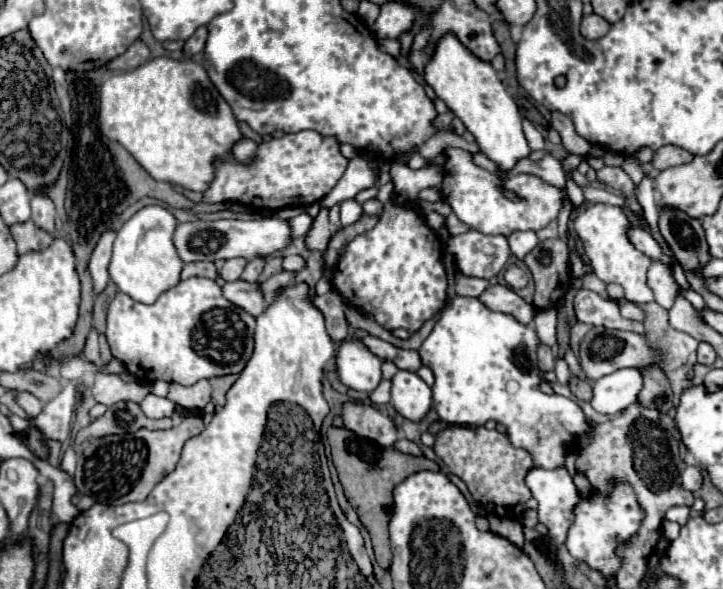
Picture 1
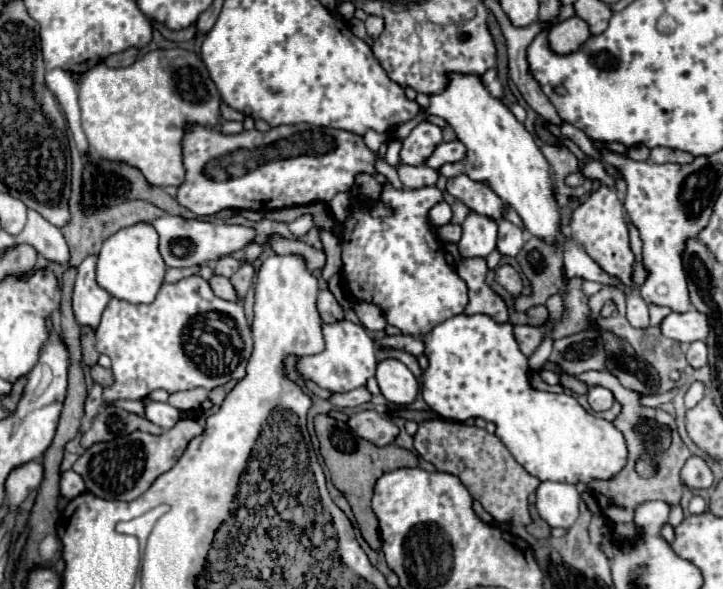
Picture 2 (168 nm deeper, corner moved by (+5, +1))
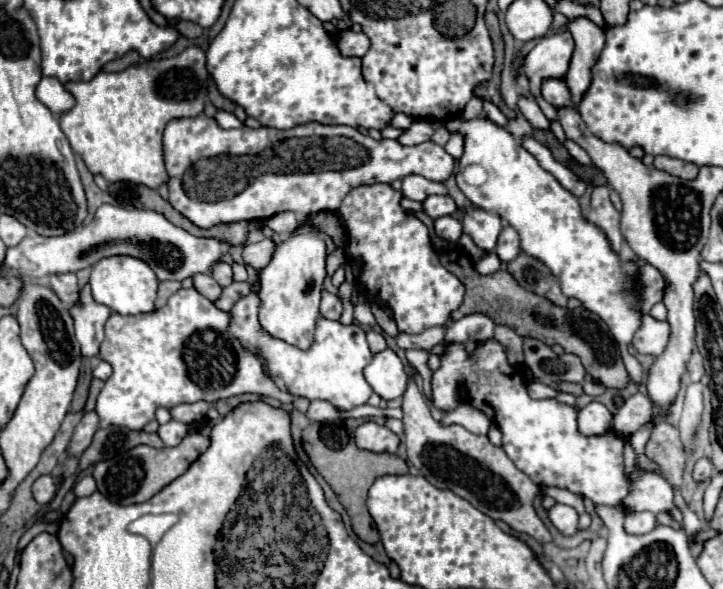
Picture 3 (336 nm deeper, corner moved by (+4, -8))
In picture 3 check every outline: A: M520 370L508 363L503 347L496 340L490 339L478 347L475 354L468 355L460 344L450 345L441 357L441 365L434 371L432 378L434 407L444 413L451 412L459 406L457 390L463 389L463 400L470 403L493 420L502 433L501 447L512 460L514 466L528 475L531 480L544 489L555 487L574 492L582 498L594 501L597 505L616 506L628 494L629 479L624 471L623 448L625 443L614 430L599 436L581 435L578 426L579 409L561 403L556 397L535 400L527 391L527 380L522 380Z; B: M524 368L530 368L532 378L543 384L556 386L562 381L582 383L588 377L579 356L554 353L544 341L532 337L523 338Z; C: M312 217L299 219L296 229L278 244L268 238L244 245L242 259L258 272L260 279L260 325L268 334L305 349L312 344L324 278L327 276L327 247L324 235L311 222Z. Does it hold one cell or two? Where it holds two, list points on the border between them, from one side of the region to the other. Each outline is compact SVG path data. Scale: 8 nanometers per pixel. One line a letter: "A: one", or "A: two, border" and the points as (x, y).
A: one
B: one
C: two, border (275, 244), (268, 263), (261, 270), (260, 274)

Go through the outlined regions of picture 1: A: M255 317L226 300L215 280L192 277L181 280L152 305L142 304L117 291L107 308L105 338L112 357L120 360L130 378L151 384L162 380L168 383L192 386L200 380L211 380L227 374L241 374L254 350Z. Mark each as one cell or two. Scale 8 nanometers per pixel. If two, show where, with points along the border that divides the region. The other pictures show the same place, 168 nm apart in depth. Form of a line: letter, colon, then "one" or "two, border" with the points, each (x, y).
A: one

